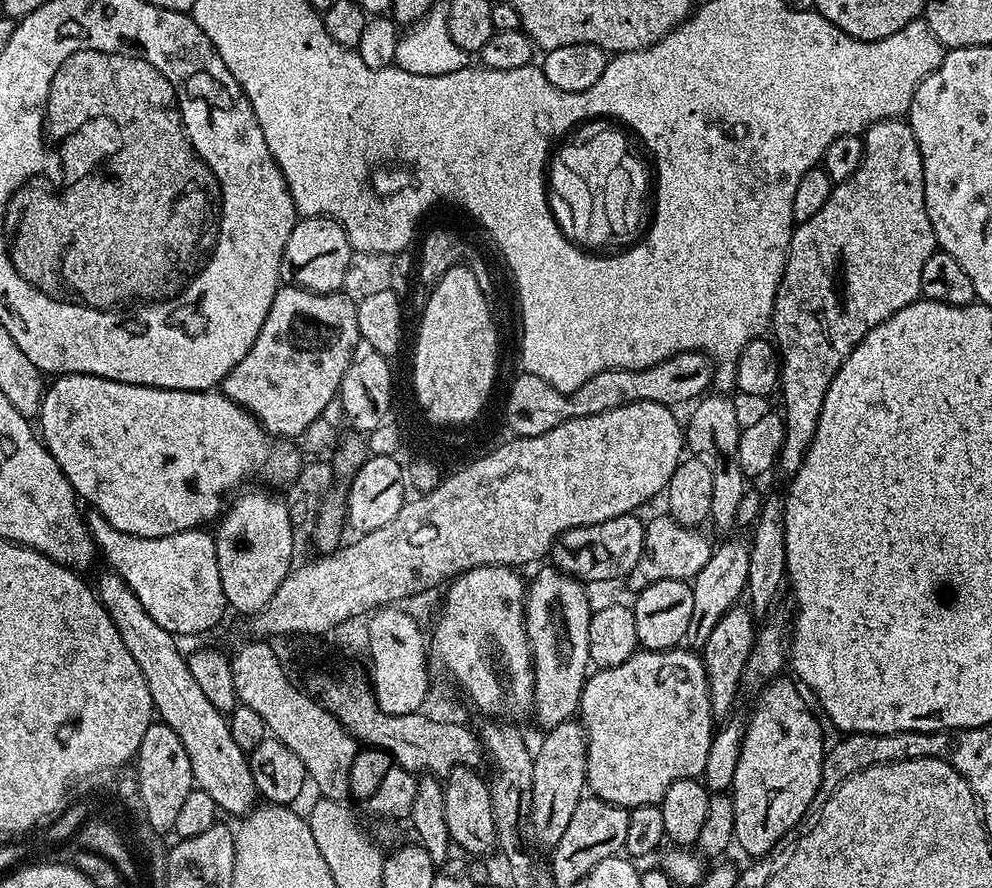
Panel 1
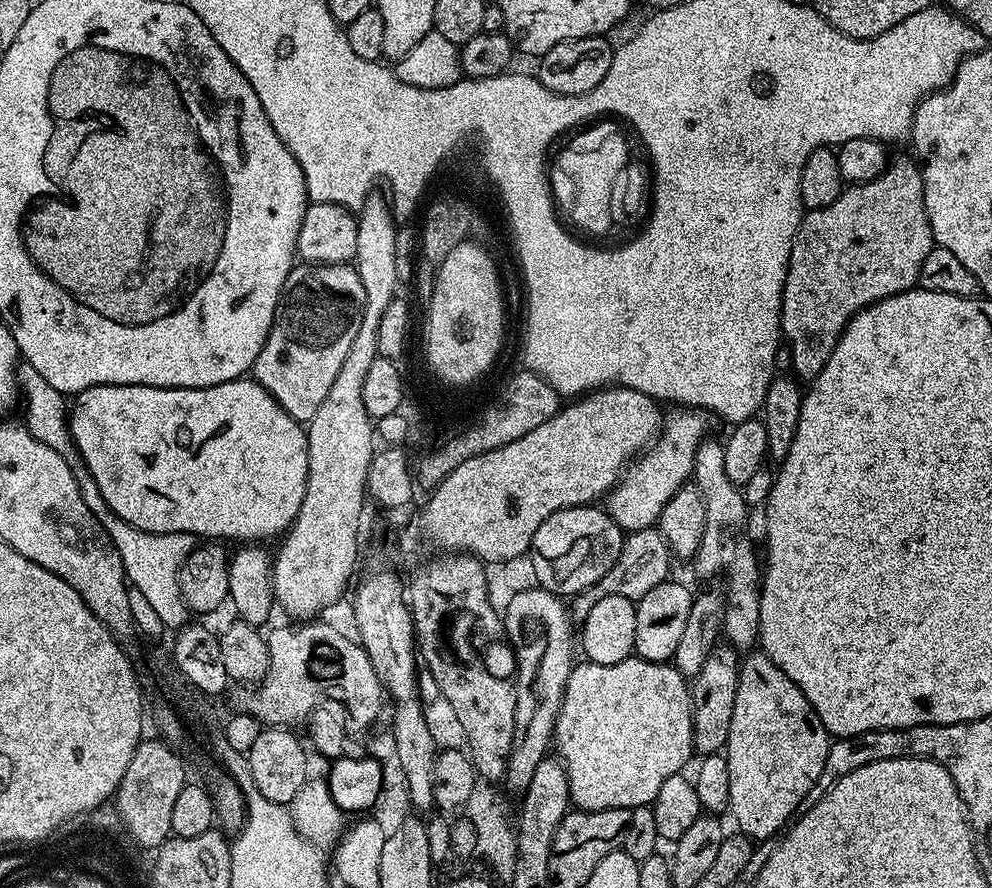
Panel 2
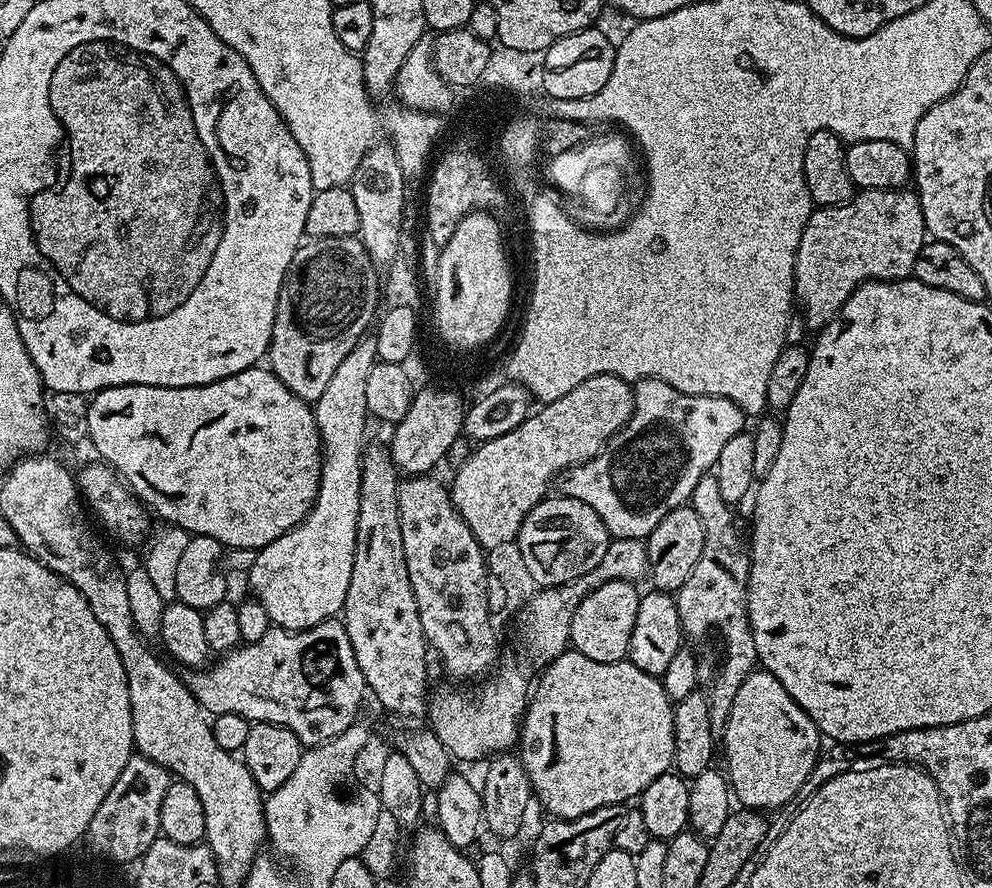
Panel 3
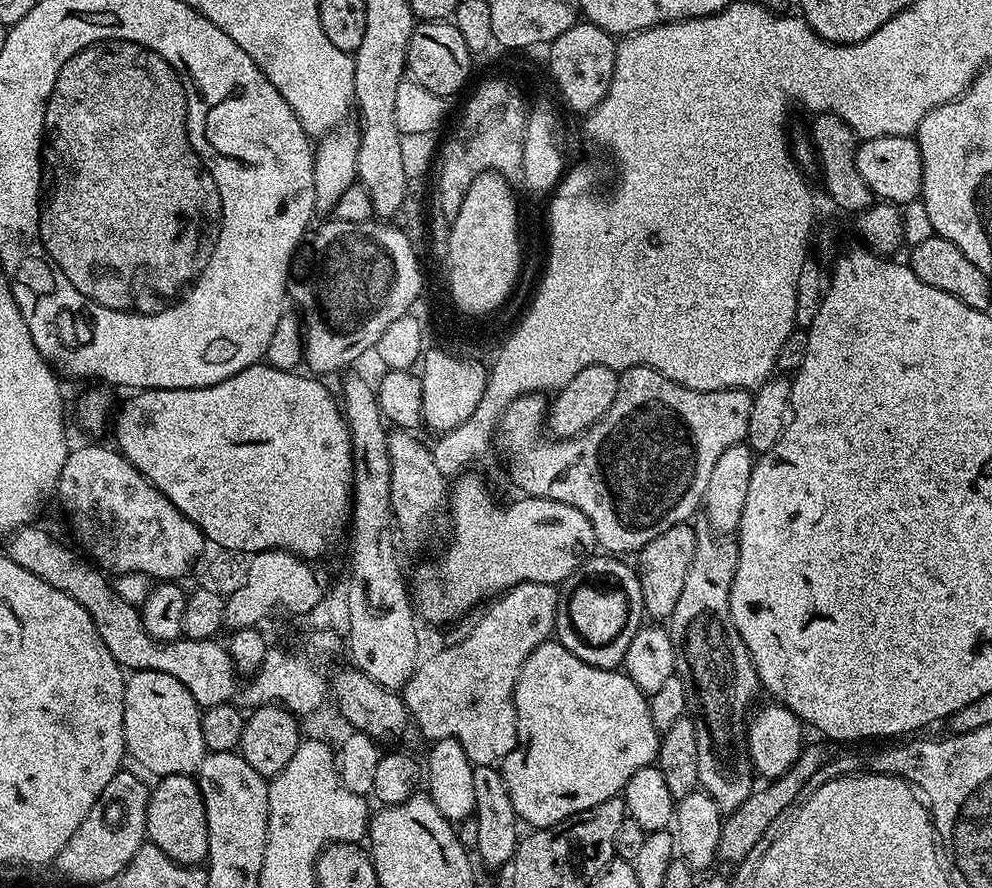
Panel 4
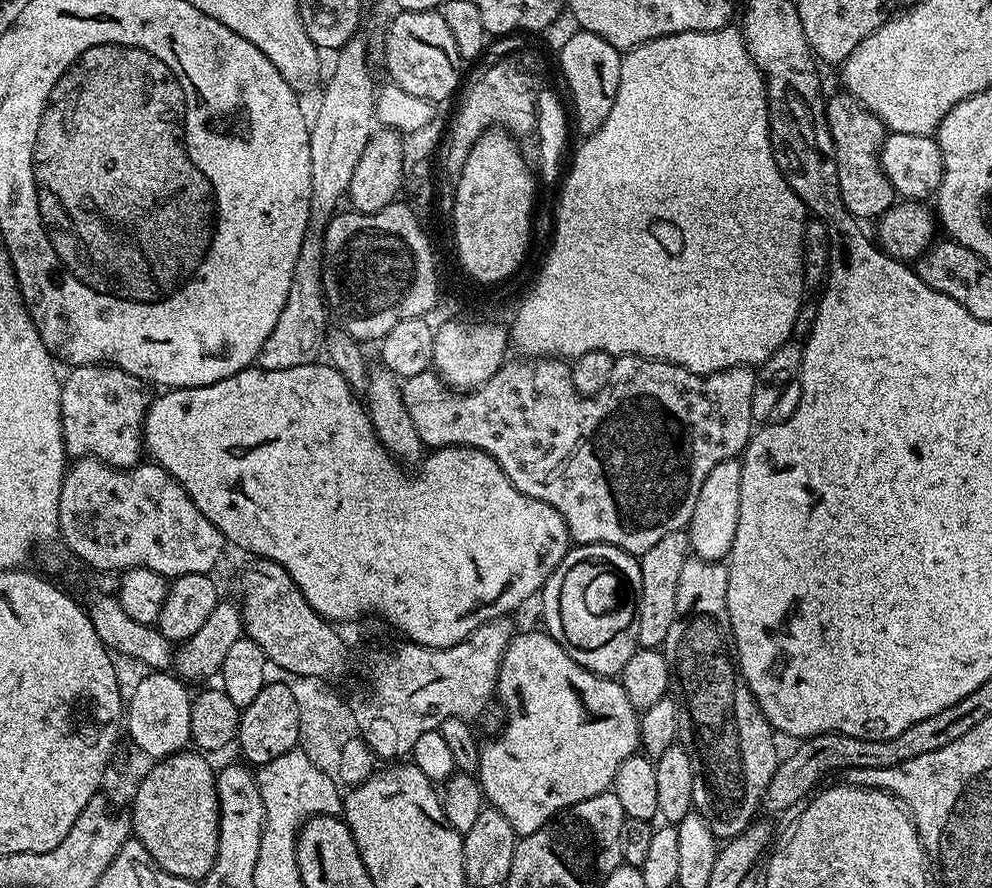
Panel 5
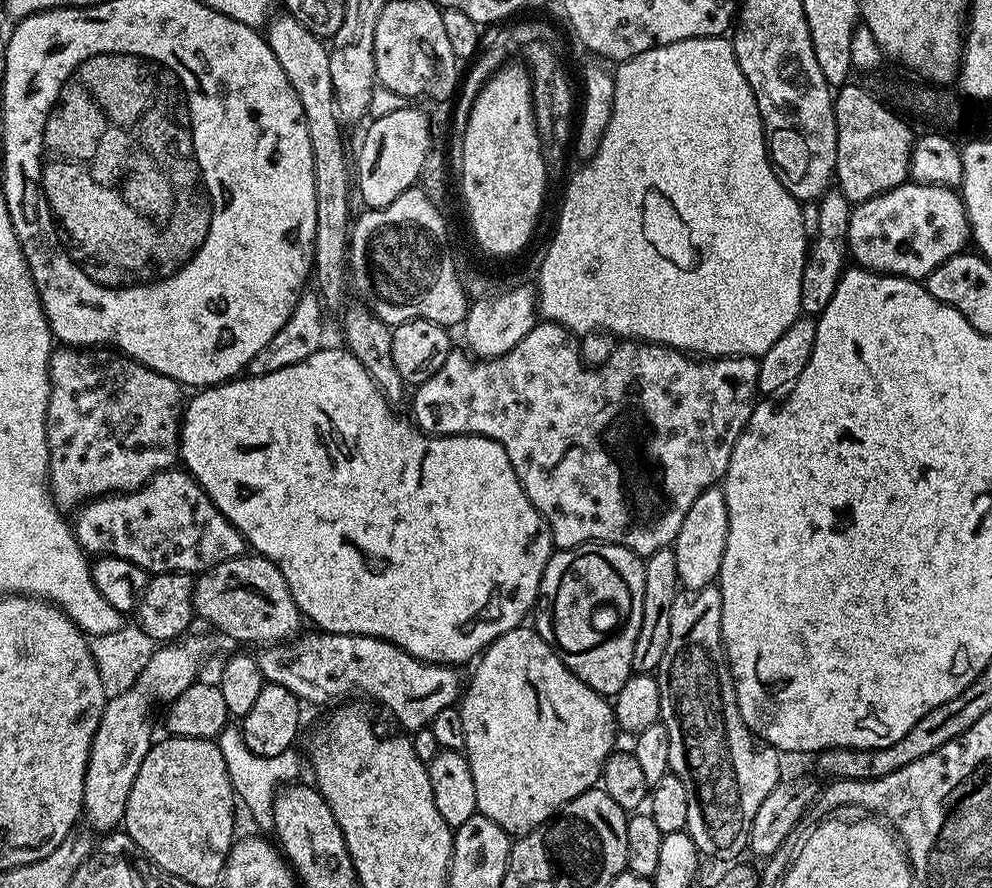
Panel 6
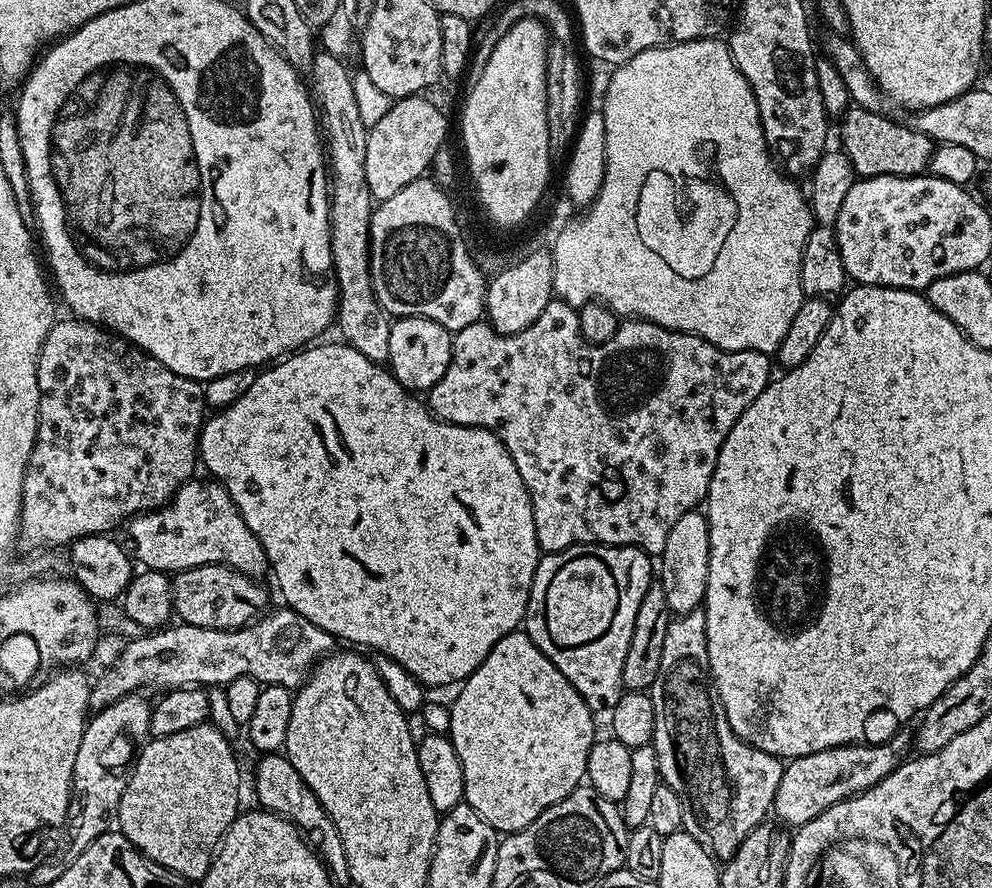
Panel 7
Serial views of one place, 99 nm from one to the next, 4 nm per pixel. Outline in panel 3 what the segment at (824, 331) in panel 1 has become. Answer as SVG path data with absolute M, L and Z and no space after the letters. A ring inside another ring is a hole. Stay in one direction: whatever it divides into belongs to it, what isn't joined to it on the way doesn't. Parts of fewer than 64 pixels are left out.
M865 188L857 191L845 204L829 208L817 207L802 230L798 254L794 264L794 293L798 312L813 330L819 330L840 312L840 307L860 284L868 280L906 280L912 276L914 262L926 242L926 229L922 218L920 197L904 188Z

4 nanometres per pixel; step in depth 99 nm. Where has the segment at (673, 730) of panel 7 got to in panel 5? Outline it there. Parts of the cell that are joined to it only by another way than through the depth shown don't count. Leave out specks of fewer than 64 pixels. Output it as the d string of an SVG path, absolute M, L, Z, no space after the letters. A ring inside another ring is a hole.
M690 558L686 566L682 566L682 574L678 574L676 617L662 645L668 663L670 692L680 715L678 740L688 749L694 766L692 807L708 823L712 833L724 842L742 835L753 823L755 816L752 815L756 808L758 812L761 807L764 792L782 759L781 753L776 753L774 729L768 725L768 720L752 697L752 691L748 689L744 675L740 673L728 613L727 585L728 570L723 563Z

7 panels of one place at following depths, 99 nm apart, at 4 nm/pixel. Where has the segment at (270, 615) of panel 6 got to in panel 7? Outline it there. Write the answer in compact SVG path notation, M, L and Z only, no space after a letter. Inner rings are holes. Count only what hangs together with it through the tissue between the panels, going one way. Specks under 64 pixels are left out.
M225 564L188 568L185 572L177 572L171 577L172 611L183 623L190 626L218 630L243 628L269 607L268 592L260 584L263 583L259 579L228 568Z

